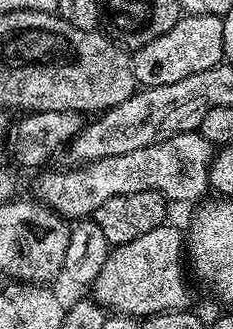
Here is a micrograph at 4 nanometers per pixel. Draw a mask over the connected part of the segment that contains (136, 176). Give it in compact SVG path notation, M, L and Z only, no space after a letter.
M200 130L181 131L181 132L178 133L178 135L172 135L172 137L170 137L170 139L165 139L162 143L156 143L155 145L147 145L147 147L145 149L134 149L134 151L131 152L131 153L119 153L115 157L103 157L102 159L100 159L99 161L95 161L94 163L86 163L84 165L73 165L73 166L70 166L68 168L70 171L49 171L49 170L46 170L44 173L41 173L41 174L46 173L46 175L41 175L37 179L37 192L35 192L35 195L36 195L36 198L38 200L40 200L40 202L45 204L45 206L51 208L51 210L53 210L53 211L59 212L59 214L65 216L65 218L70 220L70 221L84 220L86 217L92 216L94 214L95 210L98 209L99 205L102 205L105 201L110 200L111 197L115 197L116 195L143 193L144 190L158 191L158 193L160 193L162 195L162 197L164 197L165 200L172 201L173 203L175 201L177 203L193 203L194 202L193 204L196 204L198 201L204 200L206 198L207 192L210 190L210 186L209 186L209 164L212 163L214 154L215 154L215 148L214 148L213 144L208 143L207 140L205 138L203 138L203 136L201 136Z

